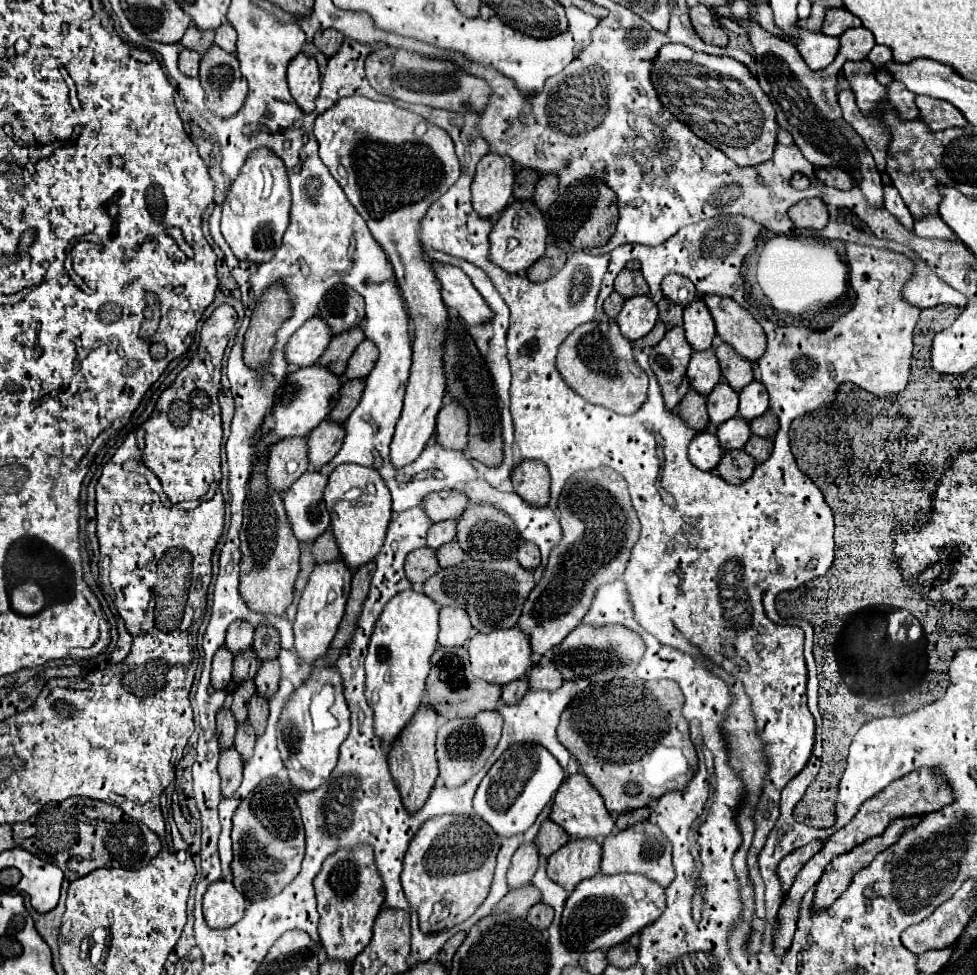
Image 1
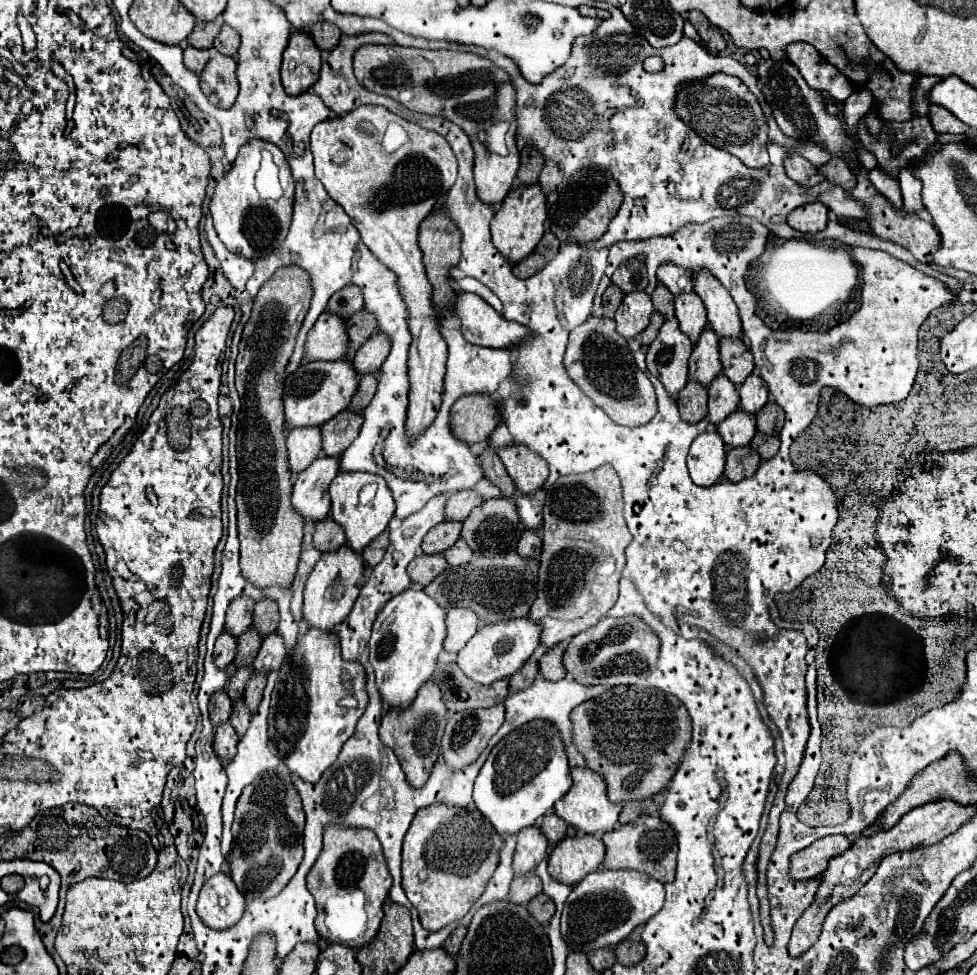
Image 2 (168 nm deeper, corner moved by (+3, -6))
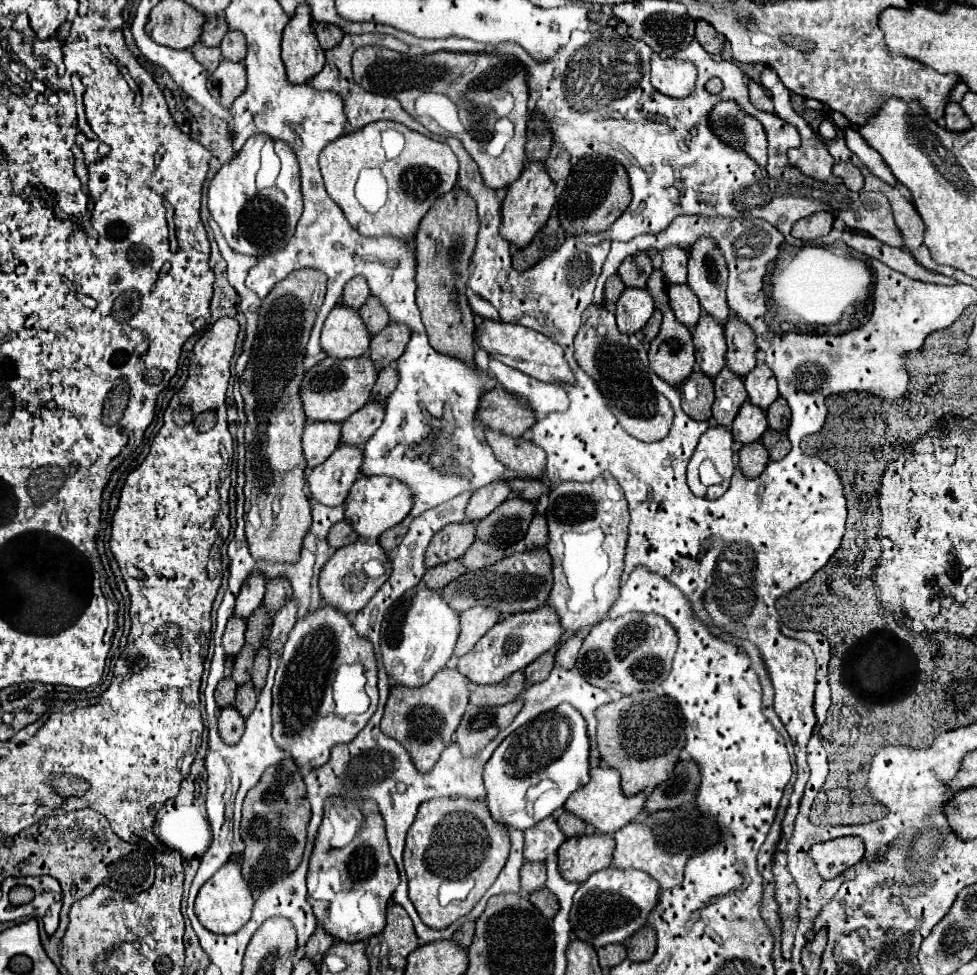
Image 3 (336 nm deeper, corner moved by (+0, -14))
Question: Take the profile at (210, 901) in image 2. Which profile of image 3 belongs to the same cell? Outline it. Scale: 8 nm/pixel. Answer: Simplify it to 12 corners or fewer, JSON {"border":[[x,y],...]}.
{"border":[[228,859],[198,891],[194,913],[212,933],[236,933],[252,889]]}

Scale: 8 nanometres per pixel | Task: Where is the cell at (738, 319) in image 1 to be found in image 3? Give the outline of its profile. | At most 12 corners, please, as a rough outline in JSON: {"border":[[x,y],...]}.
{"border":[[710,237],[690,247],[688,285],[726,323],[728,269]]}

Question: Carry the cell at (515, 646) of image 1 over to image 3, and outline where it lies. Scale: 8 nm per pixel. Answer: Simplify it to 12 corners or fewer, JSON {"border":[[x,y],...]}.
{"border":[[550,605],[508,615],[460,657],[472,683],[500,683],[558,645]]}

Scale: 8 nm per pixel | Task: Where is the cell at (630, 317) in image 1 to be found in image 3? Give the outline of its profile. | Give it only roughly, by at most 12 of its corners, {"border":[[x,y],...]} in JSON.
{"border":[[626,287],[616,301],[618,329],[640,331],[654,313],[648,289]]}

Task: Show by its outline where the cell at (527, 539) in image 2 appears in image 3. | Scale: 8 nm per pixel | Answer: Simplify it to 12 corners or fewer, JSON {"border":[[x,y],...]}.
{"border":[[534,515],[526,531],[526,547],[544,547],[548,527],[544,515]]}

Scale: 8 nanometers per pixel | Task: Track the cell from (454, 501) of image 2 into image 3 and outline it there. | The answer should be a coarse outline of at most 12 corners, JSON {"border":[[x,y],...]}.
{"border":[[504,479],[474,491],[468,523],[490,515],[510,495]]}

